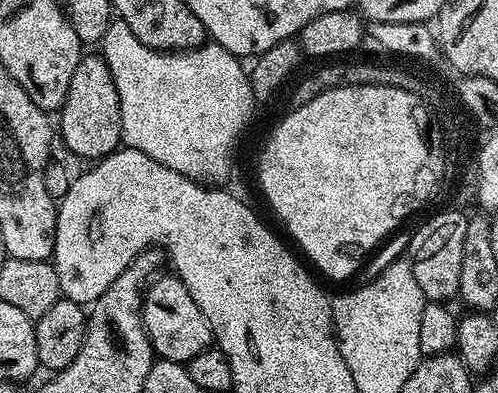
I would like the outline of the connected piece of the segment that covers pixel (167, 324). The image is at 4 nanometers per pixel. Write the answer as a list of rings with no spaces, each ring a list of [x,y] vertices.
[[[168,272],[165,278],[160,277],[153,277],[147,283],[142,295],[140,319],[144,321],[144,331],[148,333],[148,339],[150,340],[153,351],[163,361],[187,364],[194,356],[198,356],[198,352],[209,349],[213,345],[212,329],[206,320],[206,316],[202,316],[202,308],[198,308],[198,304],[194,304],[194,296],[190,296],[186,284],[182,284],[182,280],[177,278],[175,273],[172,272]]]

